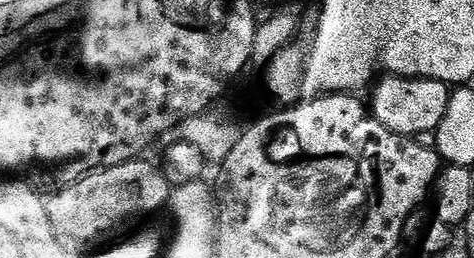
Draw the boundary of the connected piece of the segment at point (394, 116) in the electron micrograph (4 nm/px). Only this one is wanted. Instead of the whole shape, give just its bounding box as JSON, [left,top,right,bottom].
[369,75,452,138]

